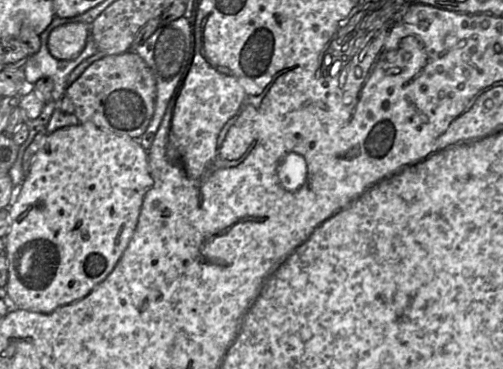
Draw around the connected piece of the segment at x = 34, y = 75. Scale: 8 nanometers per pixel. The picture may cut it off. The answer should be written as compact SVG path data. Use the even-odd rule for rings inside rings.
M55 16L52 22L39 35L41 41L40 49L34 55L29 56L24 67L24 73L28 86L34 86L42 77L52 78L54 88L51 94L51 101L60 101L66 92L69 74L87 58L95 57L98 60L104 54L98 50L90 33L83 51L75 59L67 61L57 60L48 50L47 39L53 29L69 23L69 20L68 18Z

